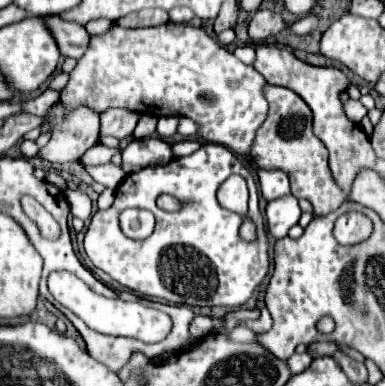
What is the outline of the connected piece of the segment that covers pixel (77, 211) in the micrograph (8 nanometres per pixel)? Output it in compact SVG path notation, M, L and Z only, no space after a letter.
M66 190L66 198L68 198L68 204L72 206L70 208L72 216L76 216L80 220L90 220L90 216L92 216L92 200L84 192Z

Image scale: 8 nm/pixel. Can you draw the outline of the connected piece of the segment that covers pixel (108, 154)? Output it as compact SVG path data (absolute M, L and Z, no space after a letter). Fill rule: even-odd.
M94 144L84 156L82 156L82 160L80 162L84 162L84 164L106 164L106 162L110 162L110 158L119 152L118 148L108 148L108 146L104 146L104 144Z

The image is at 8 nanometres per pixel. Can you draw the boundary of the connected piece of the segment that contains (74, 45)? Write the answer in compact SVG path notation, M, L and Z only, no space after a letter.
M48 16L44 20L52 26L52 34L56 34L56 44L60 46L62 56L78 60L88 50L90 36L88 36L84 26L80 26L76 22L74 24L72 22L64 22L60 16L56 16L56 18Z

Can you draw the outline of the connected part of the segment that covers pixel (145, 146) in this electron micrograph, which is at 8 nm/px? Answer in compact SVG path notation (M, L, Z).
M146 136L140 140L132 140L124 152L122 152L122 170L126 174L134 174L146 166L154 164L168 164L172 160L172 150L170 144L156 138L156 136Z

